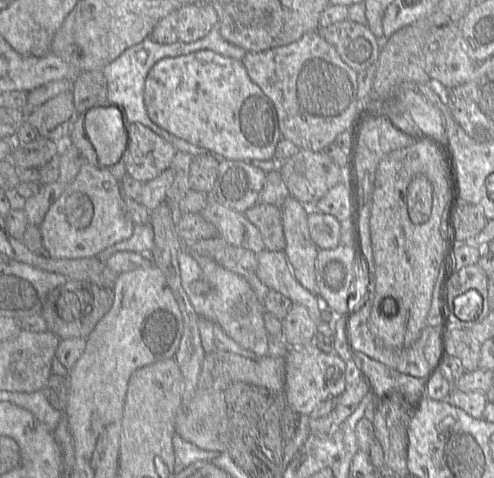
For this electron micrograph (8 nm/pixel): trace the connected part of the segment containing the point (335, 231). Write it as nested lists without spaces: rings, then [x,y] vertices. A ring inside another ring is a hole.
[[[310,209],[307,223],[310,237],[319,249],[332,249],[340,244],[341,223],[333,215]]]

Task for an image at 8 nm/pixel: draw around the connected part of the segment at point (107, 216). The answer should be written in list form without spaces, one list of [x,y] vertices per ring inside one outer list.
[[[85,162],[75,179],[50,206],[39,228],[45,254],[53,259],[95,257],[104,249],[129,239],[134,231],[119,181],[108,168]]]

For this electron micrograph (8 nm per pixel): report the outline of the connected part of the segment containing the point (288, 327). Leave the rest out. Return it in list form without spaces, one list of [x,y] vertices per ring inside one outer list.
[[[292,303],[282,320],[283,338],[289,347],[305,346],[314,343],[317,324],[312,320],[307,308]]]

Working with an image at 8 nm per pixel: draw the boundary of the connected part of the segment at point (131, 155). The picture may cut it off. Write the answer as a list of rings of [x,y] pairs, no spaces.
[[[139,122],[127,125],[126,171],[146,183],[168,169],[176,148]]]

